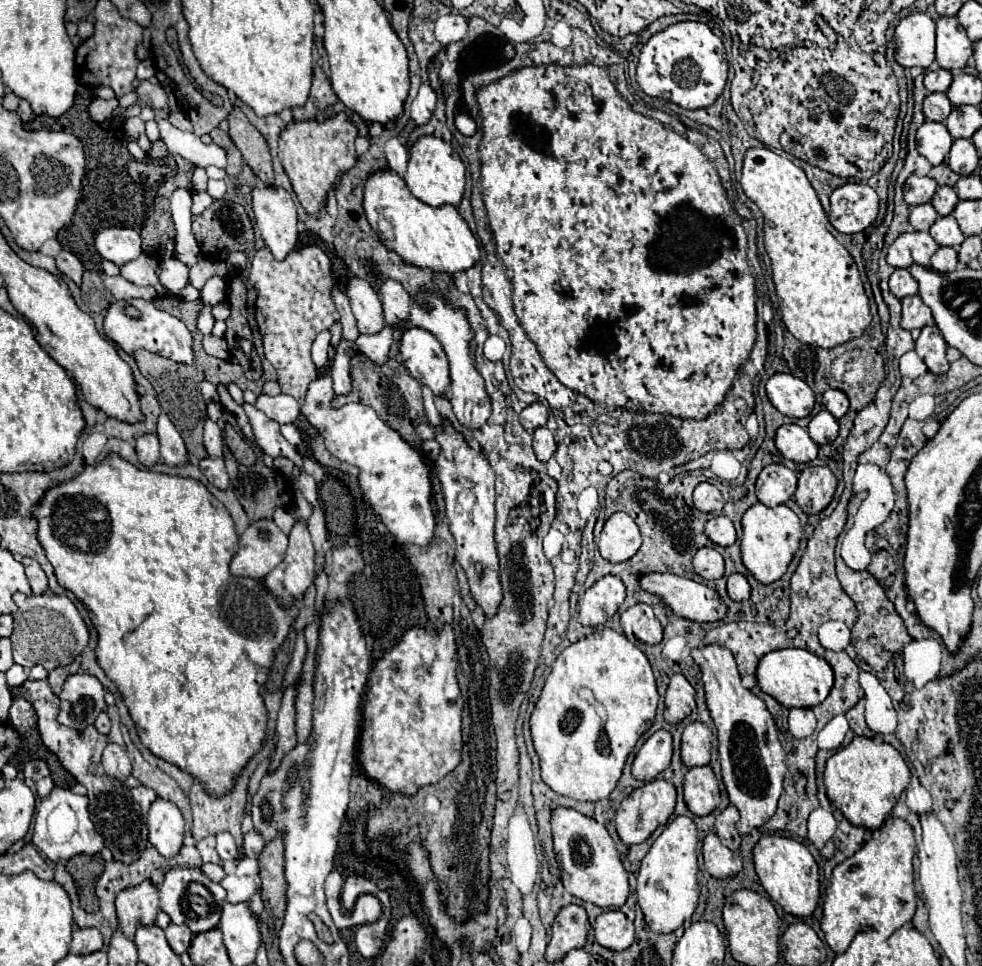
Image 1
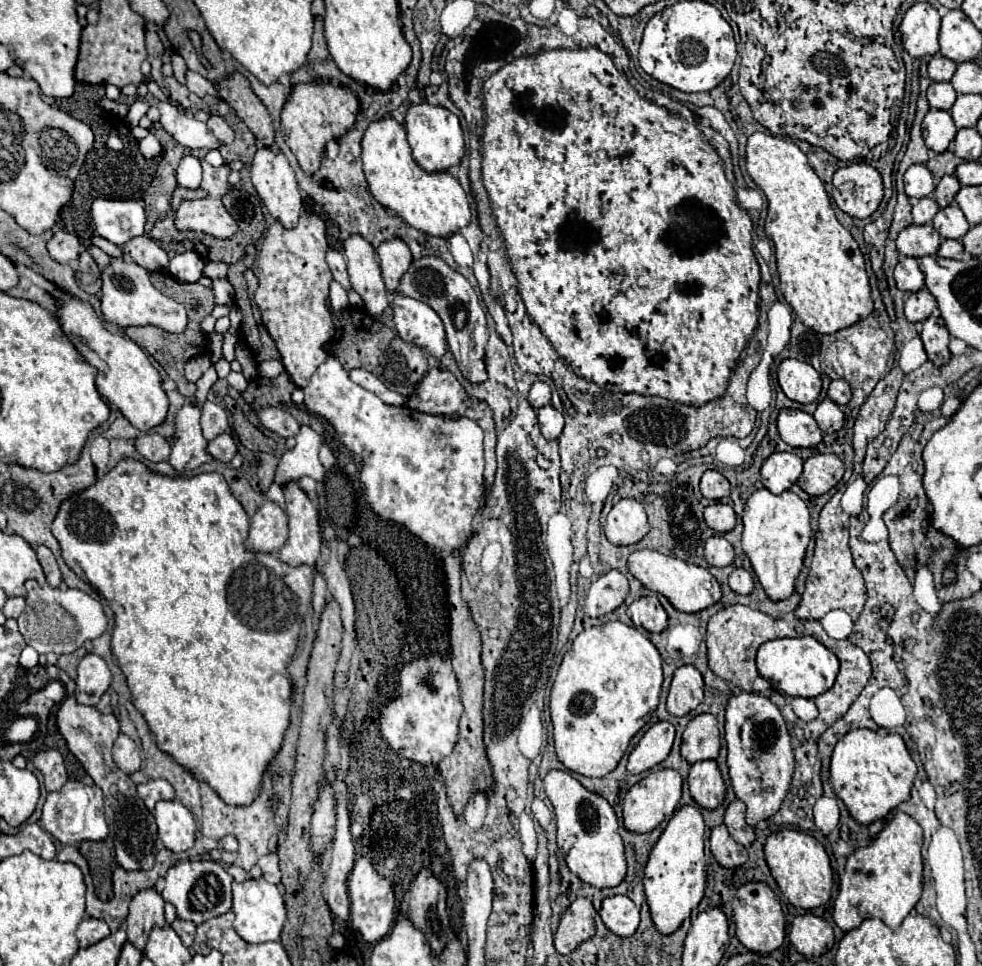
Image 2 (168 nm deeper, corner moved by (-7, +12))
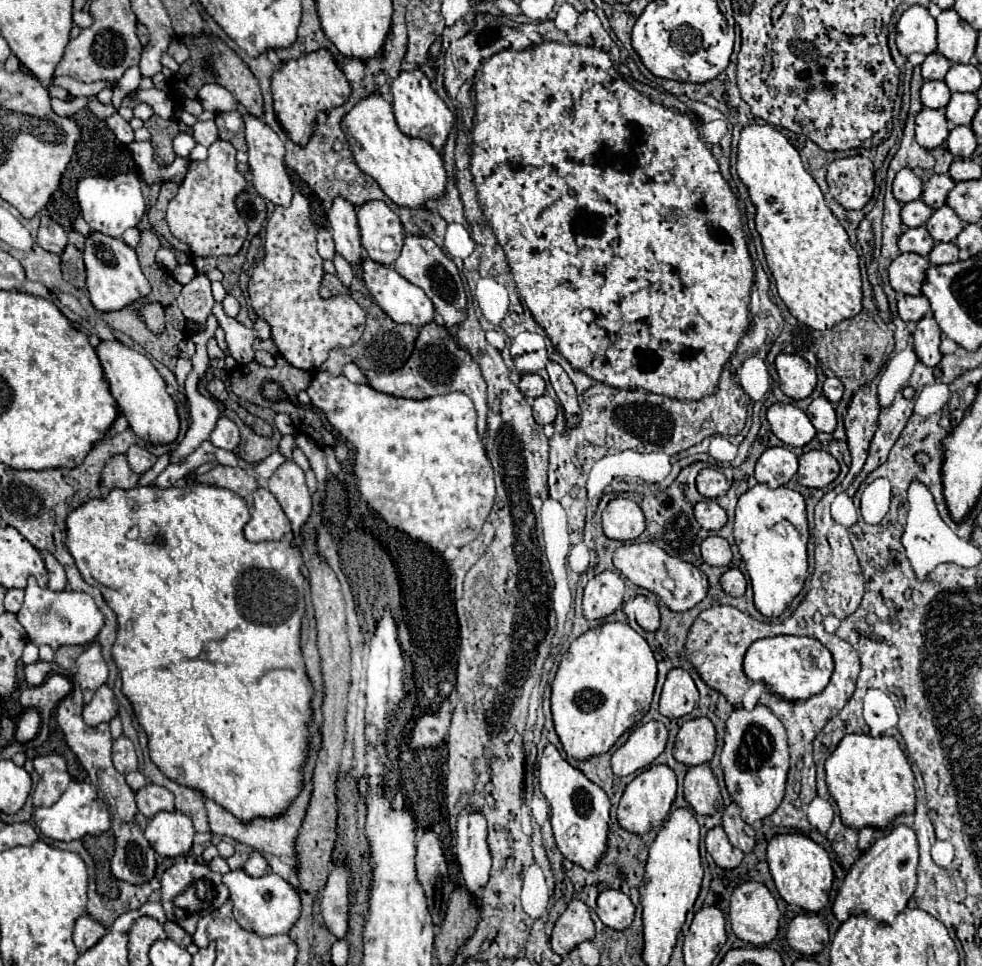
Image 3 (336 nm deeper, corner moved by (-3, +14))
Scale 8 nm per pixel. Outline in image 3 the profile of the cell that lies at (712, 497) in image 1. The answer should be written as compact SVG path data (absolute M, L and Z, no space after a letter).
M704 468L704 470L700 470L700 474L696 478L696 488L706 498L718 498L718 496L724 496L728 492L730 484L720 470Z

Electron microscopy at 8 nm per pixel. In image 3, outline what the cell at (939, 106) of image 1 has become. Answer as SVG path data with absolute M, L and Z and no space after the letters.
M926 80L920 90L920 98L926 108L944 108L950 100L950 90L944 82Z

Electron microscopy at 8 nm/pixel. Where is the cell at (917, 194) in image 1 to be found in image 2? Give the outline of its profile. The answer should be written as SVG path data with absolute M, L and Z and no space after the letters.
M914 164L904 174L904 188L910 198L924 198L934 192L934 174L924 164Z

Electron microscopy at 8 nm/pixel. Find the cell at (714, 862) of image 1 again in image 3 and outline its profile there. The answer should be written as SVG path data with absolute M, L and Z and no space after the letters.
M716 826L716 828L712 828L706 834L706 850L714 858L714 862L720 868L726 868L726 870L736 868L742 862L742 858L744 858L744 852L738 850L738 848L734 848L728 842L726 832L722 830L722 826Z

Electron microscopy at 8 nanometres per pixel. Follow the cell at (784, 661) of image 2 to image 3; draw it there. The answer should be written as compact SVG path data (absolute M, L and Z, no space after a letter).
M772 636L756 640L744 656L744 674L752 682L764 682L772 694L784 700L808 700L820 694L832 676L834 662L826 646L816 638L804 636Z

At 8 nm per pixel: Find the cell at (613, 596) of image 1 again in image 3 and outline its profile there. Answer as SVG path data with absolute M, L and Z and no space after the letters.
M602 572L594 576L584 588L582 612L586 620L600 620L622 608L625 582L616 572Z

